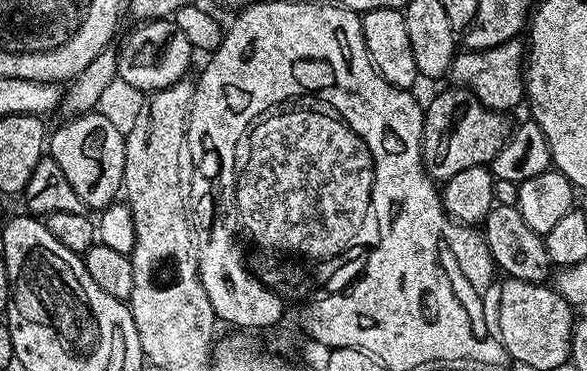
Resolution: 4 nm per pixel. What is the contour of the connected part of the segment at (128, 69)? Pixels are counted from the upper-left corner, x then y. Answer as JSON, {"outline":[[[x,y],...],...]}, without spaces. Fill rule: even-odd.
{"outline":[[[174,20],[144,22],[137,30],[132,30],[124,38],[116,54],[118,77],[143,92],[170,88],[175,82],[185,81],[188,69],[192,66],[194,51],[190,40],[182,33],[182,28]]]}

